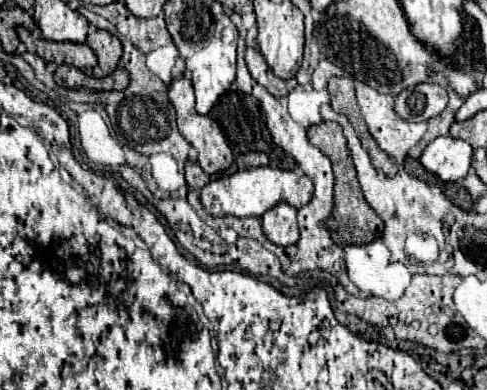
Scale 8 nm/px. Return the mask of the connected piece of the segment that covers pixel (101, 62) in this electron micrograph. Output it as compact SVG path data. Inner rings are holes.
M92 30L86 38L86 44L94 50L98 56L98 66L94 76L108 76L116 70L120 56L122 56L122 44L116 36L112 36L106 30Z

